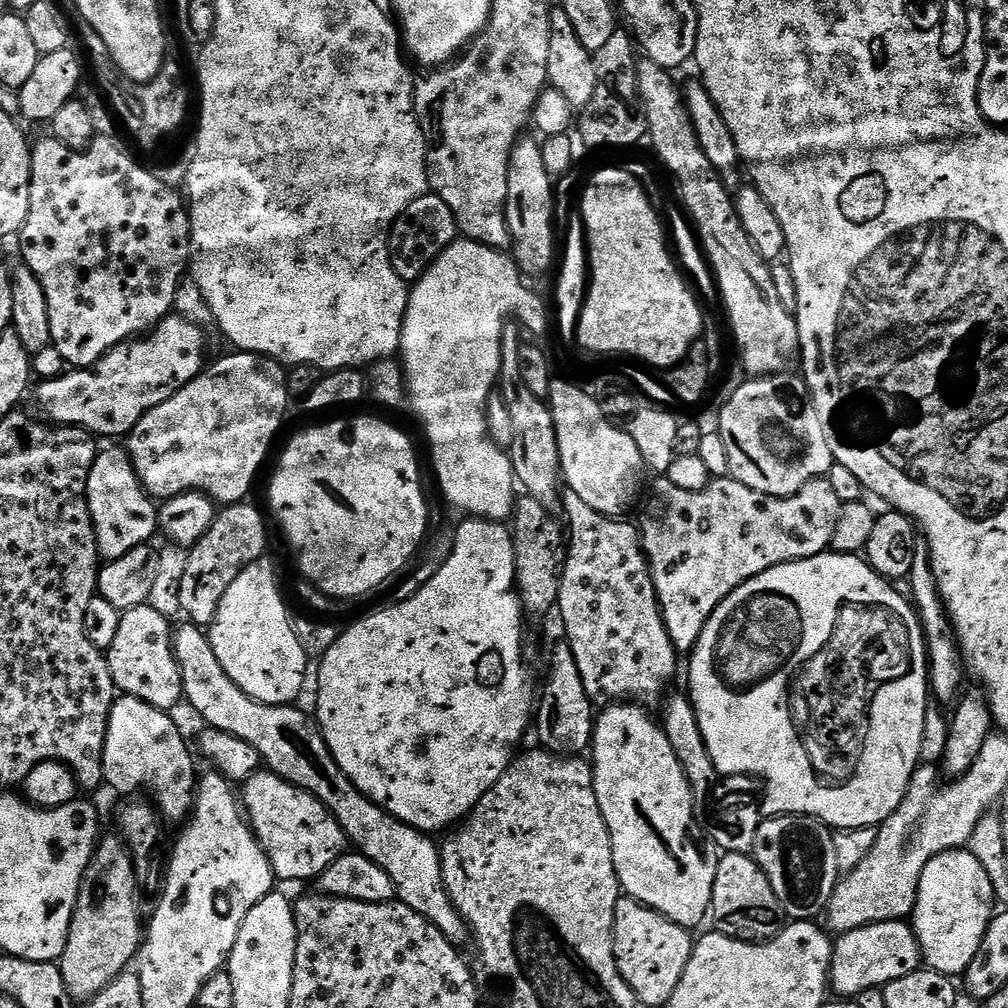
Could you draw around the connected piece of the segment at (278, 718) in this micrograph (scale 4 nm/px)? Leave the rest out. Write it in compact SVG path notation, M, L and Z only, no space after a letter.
M191 622L183 623L175 625L172 634L172 652L176 655L176 661L180 667L180 677L184 687L183 699L186 704L188 700L189 706L205 720L203 723L207 727L217 728L226 734L234 734L234 738L242 738L242 742L254 746L254 750L258 750L261 761L266 765L267 771L276 773L286 782L306 790L311 796L318 797L326 806L326 810L330 810L332 817L340 823L345 837L351 843L352 840L356 843L355 851L359 855L370 858L375 864L382 866L382 870L386 870L386 874L390 874L396 887L399 903L410 906L410 910L422 914L422 918L426 918L426 922L433 924L450 943L457 946L469 943L468 923L460 917L458 910L452 904L452 899L444 889L440 848L432 841L435 839L431 835L410 827L409 824L404 824L386 810L382 810L370 798L363 796L350 782L350 778L346 778L346 774L342 774L338 762L334 762L324 741L324 736L320 732L320 725L309 713L307 716L302 709L296 708L300 706L263 704L250 698L238 686L234 686L230 674L226 674L226 670L222 670L222 666L218 666L218 657L214 655L214 646L210 646L207 631L201 625Z

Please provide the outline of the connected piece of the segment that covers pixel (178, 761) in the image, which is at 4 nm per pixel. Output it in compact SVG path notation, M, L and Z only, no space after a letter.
M121 695L112 703L106 742L102 754L104 784L121 792L124 798L137 795L136 788L145 788L165 821L187 821L196 803L198 771L180 728L169 713L133 696Z

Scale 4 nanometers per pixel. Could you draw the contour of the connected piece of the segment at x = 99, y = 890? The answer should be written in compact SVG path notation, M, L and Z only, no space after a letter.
M105 835L82 878L70 934L59 965L66 990L77 1002L93 1000L137 959L142 943L140 904L136 901L136 864L132 852L119 835Z

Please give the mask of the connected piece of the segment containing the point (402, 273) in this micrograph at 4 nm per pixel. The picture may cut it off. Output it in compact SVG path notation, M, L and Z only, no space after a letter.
M425 194L414 198L406 210L392 224L392 229L388 232L388 249L390 250L390 262L398 274L408 285L413 285L417 280L430 270L430 266L454 241L458 239L458 229L454 210L442 202L434 194Z

